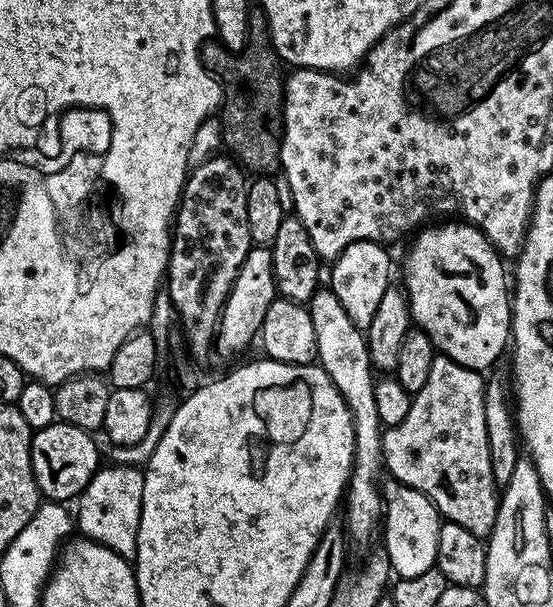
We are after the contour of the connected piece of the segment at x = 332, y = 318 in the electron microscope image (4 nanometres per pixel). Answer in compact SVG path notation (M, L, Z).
M318 287L306 307L314 322L314 335L318 341L317 361L328 375L328 380L334 382L337 393L344 400L346 411L352 416L352 472L346 478L348 502L342 506L342 527L351 543L353 540L356 544L368 544L375 532L377 535L385 515L381 492L384 434L382 423L380 424L380 408L376 405L378 388L374 383L374 367L368 353L368 341L365 333L352 321L350 314L346 314L342 302L338 302L338 294L334 294L331 287Z

